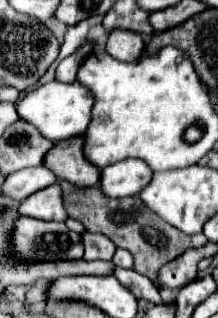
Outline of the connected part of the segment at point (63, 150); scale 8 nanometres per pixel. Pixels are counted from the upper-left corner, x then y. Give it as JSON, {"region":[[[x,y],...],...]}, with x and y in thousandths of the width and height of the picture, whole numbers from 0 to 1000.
{"region":[[[339,428],[257,447],[229,465],[229,478],[211,478],[193,516],[257,547],[266,572],[303,566],[358,591],[404,591],[450,579],[459,535],[376,491],[376,453],[385,453],[376,428]]]}

